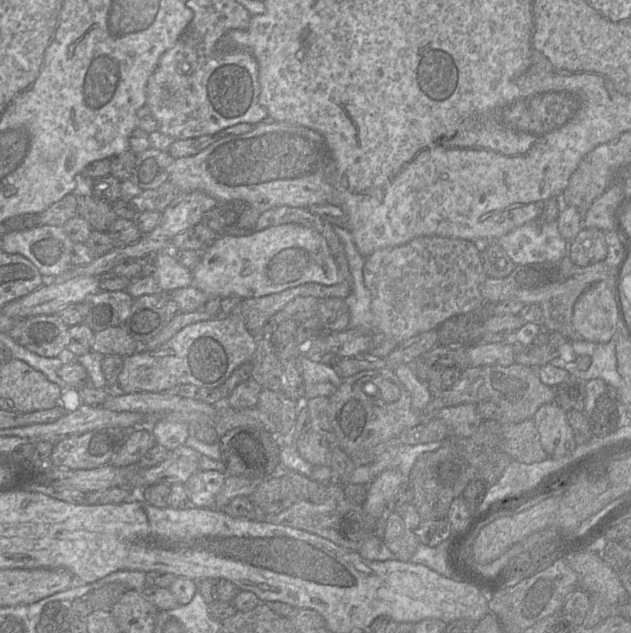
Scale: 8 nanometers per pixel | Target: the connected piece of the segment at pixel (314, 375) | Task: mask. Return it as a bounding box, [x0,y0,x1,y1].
[295,357,342,401]

